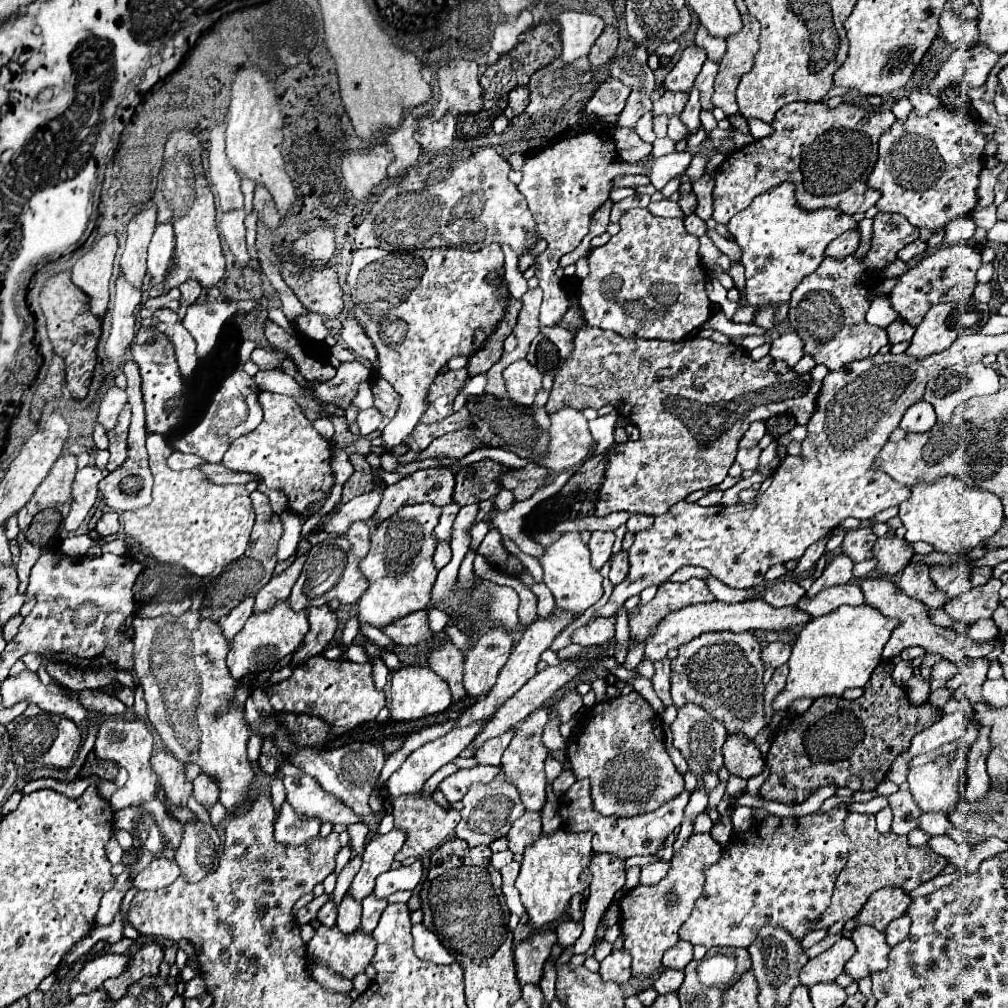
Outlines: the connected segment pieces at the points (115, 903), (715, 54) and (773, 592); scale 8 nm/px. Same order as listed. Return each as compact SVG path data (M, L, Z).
M133 853L129 859L123 857L123 861L127 863L127 869L117 877L115 887L103 895L101 907L99 907L97 917L95 917L95 921L97 921L99 925L109 925L109 923L113 921L113 917L115 917L115 913L117 913L117 909L119 909L125 893L127 893L127 889L131 887L131 883L129 883L129 867L131 867L133 859L135 859L135 853Z
M699 27L697 29L697 37L695 37L695 45L701 47L703 51L707 51L707 59L709 61L721 61L723 55L725 55L725 47L727 47L727 41L721 39L721 37L713 37L707 33L705 27Z
M781 577L767 585L763 599L773 607L785 607L785 605L795 605L803 595L805 589L795 579Z

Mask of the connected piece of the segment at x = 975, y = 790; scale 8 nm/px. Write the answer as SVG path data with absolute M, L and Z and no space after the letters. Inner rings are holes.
M981 727L977 743L971 745L971 751L967 755L969 769L967 769L967 781L965 781L965 801L983 801L991 791L991 779L987 775L987 757L991 751L991 739L989 739L989 727Z

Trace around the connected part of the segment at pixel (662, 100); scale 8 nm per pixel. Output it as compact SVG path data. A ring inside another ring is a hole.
M665 91L653 103L653 117L659 117L659 115L675 117L675 115L679 115L683 111L685 103L687 103L687 97L689 97L689 93L671 93L671 91Z

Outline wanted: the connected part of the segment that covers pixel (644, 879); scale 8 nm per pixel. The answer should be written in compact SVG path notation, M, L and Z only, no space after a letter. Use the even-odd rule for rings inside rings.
M657 861L641 867L641 885L655 885L669 873L669 869L671 869L671 861L669 863Z

